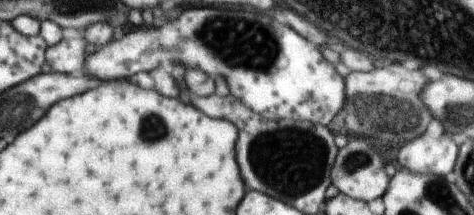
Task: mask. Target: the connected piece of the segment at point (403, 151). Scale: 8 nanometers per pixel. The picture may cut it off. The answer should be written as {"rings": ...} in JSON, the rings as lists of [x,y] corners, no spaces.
{"rings":[[[443,132],[437,138],[413,138],[402,145],[395,155],[397,162],[410,172],[441,176],[451,173],[457,152],[451,133]]]}

